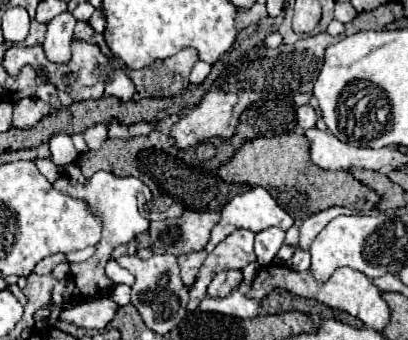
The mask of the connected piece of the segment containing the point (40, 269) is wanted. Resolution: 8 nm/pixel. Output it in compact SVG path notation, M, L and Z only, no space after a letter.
M62 253L50 255L50 257L42 259L42 261L34 267L34 273L36 273L36 275L48 275L48 273L52 273L52 269L54 269L58 263L62 263L62 261L66 261L66 255L62 255Z

